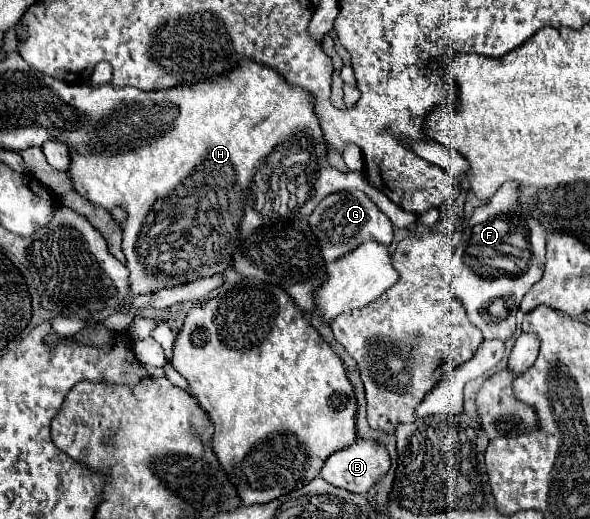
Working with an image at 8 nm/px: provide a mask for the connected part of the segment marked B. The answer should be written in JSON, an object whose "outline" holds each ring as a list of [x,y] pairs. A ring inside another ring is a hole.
{"outline":[[[358,437],[350,447],[336,451],[326,461],[326,465],[320,471],[320,477],[326,479],[326,481],[330,481],[332,485],[348,489],[352,493],[368,493],[368,489],[374,483],[378,483],[388,473],[388,469],[390,469],[388,449],[384,445],[380,445],[378,441],[374,441],[374,439],[362,439],[362,437]]]}

